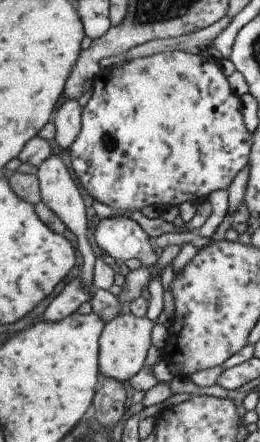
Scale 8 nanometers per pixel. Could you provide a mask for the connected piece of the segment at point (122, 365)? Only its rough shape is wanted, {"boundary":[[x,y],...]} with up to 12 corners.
{"boundary":[[118,314],[97,341],[97,370],[120,383],[143,368],[153,322]]}

